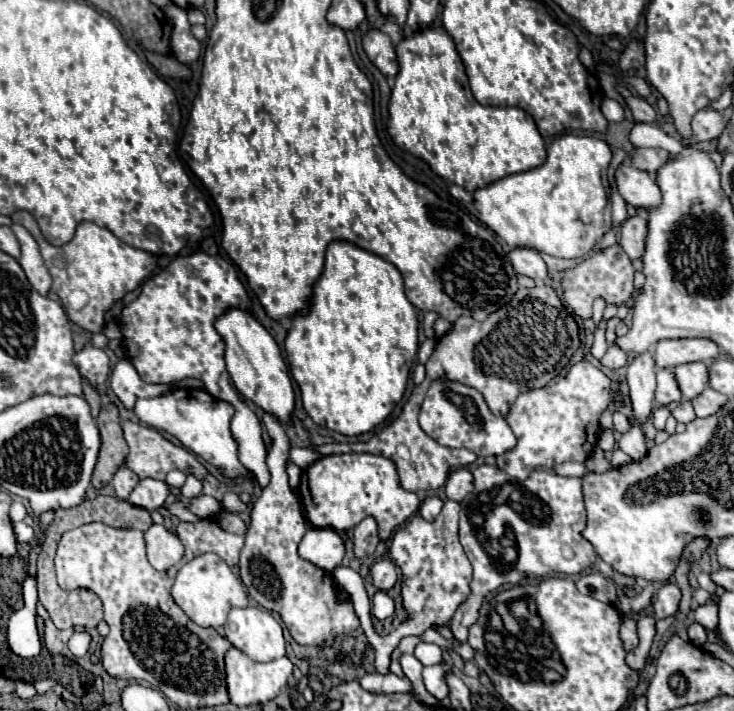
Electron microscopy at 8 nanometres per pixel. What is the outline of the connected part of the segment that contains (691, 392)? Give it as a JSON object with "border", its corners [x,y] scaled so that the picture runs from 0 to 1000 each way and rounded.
{"border":[[[933,511],[933,513],[922,513],[917,519],[925,547],[931,553],[931,561],[947,561],[966,539],[963,539],[963,511]]]}

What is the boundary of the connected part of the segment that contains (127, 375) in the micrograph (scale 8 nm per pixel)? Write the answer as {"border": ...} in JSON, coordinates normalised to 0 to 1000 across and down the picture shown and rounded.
{"border":[[[165,505],[154,525],[151,525],[151,547],[162,558],[170,575],[181,575],[184,561],[189,558],[214,558],[219,553],[228,553],[233,544],[230,541],[200,541],[195,533],[187,527],[184,516],[173,508]]]}

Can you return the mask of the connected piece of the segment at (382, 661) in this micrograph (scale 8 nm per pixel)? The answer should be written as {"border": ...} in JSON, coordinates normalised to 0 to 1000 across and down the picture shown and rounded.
{"border":[[[609,702],[601,722],[590,730],[582,733],[574,724],[563,724],[549,741],[544,741],[535,755],[533,755],[533,786],[541,792],[541,797],[546,800],[546,840],[549,840],[549,857],[554,859],[554,871],[538,885],[538,902],[519,902],[516,893],[508,893],[508,899],[500,899],[505,904],[505,910],[511,913],[511,944],[514,947],[531,947],[531,923],[533,916],[541,910],[541,904],[546,902],[546,896],[552,893],[576,893],[587,879],[601,879],[604,890],[609,890],[606,873],[617,868],[617,862],[623,859],[623,854],[628,848],[636,845],[636,837],[642,834],[639,820],[644,814],[644,800],[642,792],[625,764],[625,750],[623,750],[623,730],[625,730],[625,707]]]}

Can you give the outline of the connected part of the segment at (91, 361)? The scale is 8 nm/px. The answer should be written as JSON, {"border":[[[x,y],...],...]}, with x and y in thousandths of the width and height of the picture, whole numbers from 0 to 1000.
{"border":[[[116,485],[108,496],[102,496],[99,511],[105,513],[108,525],[119,530],[127,541],[138,541],[149,527],[149,502],[140,491],[132,491],[127,485]]]}

